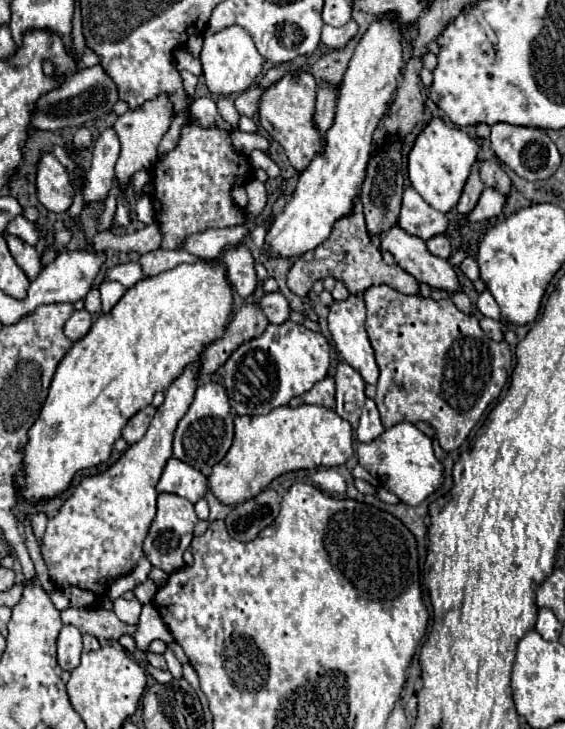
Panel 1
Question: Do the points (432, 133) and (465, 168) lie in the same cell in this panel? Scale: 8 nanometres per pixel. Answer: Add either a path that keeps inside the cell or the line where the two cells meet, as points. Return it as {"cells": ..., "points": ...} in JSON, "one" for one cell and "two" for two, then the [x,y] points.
{"cells":"one","points":[[431,137]]}

